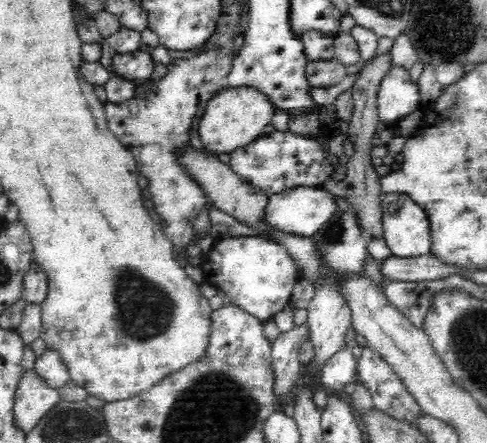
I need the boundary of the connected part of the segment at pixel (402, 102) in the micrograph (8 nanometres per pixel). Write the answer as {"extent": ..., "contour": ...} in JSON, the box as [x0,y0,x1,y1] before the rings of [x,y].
{"extent":[378,66,421,129],"contour":[[[392,66],[379,85],[378,119],[394,129],[396,122],[421,108],[419,87],[411,82],[407,69]]]}

